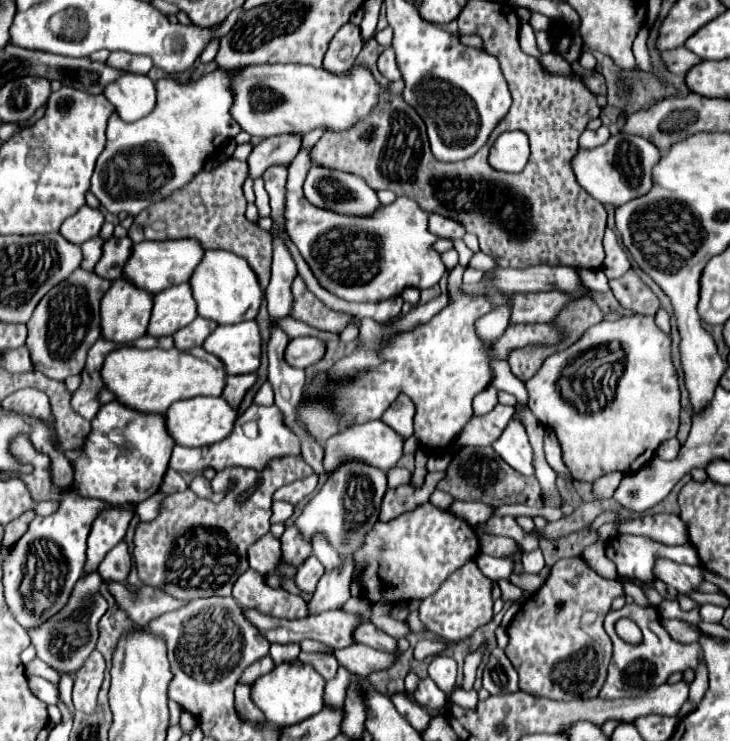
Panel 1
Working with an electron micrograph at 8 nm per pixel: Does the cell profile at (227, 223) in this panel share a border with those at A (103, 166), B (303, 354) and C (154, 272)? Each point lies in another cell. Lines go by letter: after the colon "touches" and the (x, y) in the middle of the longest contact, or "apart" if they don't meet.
A: touches (170, 195)
B: apart
C: touches (174, 239)

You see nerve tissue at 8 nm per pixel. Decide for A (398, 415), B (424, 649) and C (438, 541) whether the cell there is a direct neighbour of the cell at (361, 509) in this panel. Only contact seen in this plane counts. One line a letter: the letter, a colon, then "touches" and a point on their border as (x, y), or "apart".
A: apart
B: apart
C: touches (363, 538)

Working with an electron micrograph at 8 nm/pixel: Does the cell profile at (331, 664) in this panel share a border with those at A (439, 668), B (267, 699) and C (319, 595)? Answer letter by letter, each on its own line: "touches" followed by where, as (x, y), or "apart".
A: apart
B: touches (314, 667)
C: apart

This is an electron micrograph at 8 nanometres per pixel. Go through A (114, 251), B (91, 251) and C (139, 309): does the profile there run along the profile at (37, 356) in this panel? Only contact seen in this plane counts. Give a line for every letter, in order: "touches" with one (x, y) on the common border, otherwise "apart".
A: touches (101, 276)
B: touches (86, 269)
C: touches (99, 308)

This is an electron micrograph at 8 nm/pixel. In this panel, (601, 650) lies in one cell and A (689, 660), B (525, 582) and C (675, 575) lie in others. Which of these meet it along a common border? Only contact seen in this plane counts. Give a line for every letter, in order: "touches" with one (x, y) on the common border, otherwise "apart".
A: touches (611, 649)
B: touches (537, 588)
C: apart

